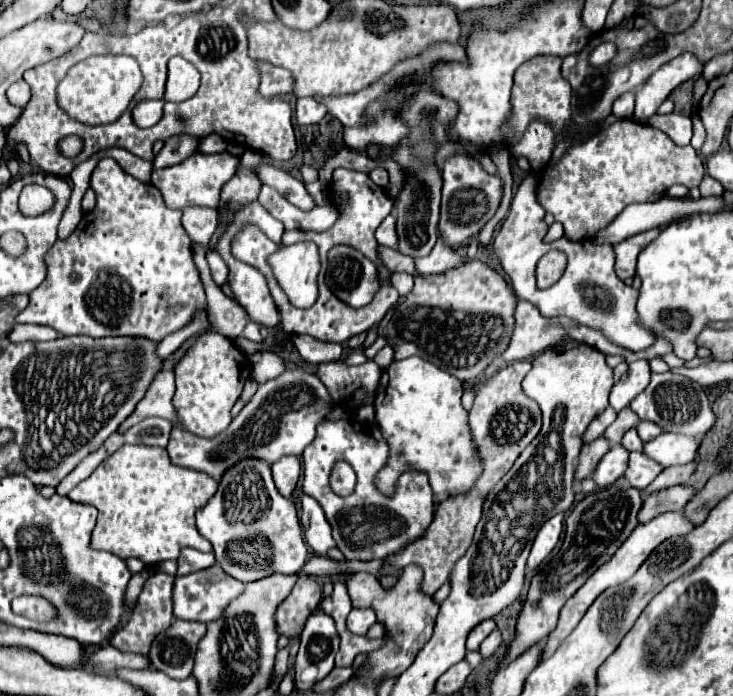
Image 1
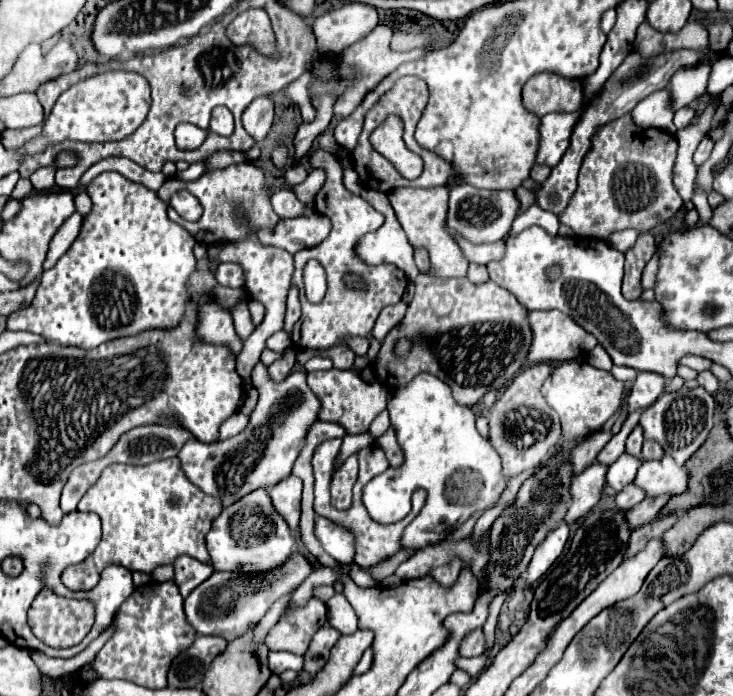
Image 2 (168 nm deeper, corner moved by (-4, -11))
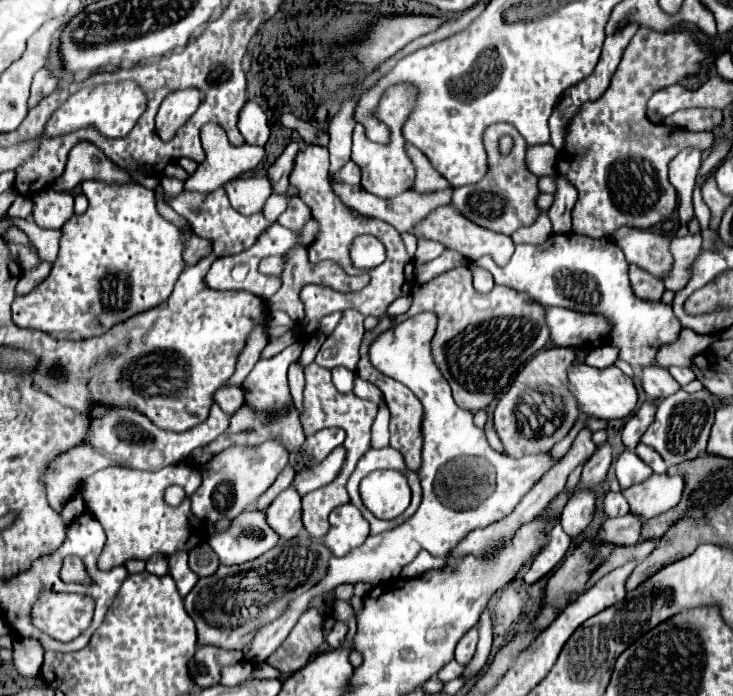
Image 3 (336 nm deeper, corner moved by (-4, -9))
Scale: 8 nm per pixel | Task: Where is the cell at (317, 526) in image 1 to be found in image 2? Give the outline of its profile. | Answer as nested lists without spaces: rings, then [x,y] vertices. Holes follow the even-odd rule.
[[[316,516],[316,536],[322,542],[324,550],[342,564],[354,560],[354,540],[352,532],[340,524],[332,524],[332,520]]]

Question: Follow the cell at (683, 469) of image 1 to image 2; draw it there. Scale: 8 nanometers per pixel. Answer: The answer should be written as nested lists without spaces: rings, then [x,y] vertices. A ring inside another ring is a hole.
[[[658,496],[658,498],[648,498],[648,500],[642,500],[640,504],[636,504],[636,508],[630,508],[624,518],[628,518],[628,526],[634,530],[634,528],[640,528],[640,524],[648,524],[652,522],[660,508],[668,502],[668,496]]]

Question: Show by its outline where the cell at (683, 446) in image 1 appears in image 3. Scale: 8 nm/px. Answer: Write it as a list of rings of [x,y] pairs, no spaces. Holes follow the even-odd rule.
[[[664,472],[652,474],[648,480],[626,488],[624,496],[628,498],[630,512],[640,514],[640,518],[648,520],[676,506],[682,498],[682,490],[684,490],[682,476],[670,476],[668,472]]]

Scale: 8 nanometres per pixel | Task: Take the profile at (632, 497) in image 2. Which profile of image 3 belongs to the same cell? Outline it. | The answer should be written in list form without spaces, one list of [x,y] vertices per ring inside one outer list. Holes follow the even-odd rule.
[[[608,492],[604,498],[604,512],[606,516],[624,516],[630,512],[628,500],[624,498],[622,492]]]

